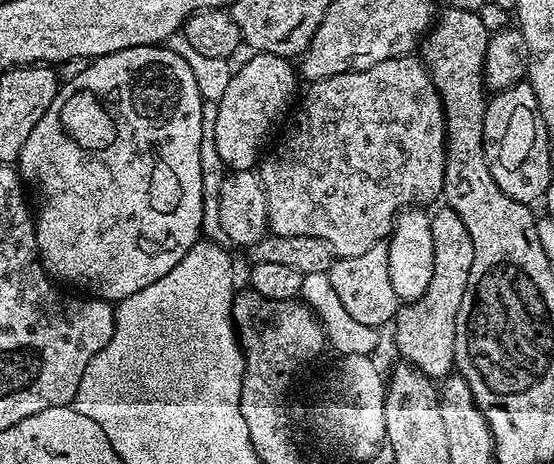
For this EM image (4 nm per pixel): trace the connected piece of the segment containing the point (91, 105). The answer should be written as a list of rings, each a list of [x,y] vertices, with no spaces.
[[[167,45],[130,47],[117,53],[96,55],[80,67],[83,68],[68,83],[64,82],[60,86],[49,109],[45,109],[41,121],[33,125],[33,133],[29,133],[29,141],[25,141],[19,154],[17,170],[28,184],[31,182],[40,191],[39,211],[37,207],[37,214],[34,216],[35,246],[44,271],[60,284],[76,283],[79,287],[87,287],[88,296],[118,301],[165,277],[165,273],[169,273],[169,269],[173,269],[173,265],[177,265],[177,261],[181,261],[181,257],[189,253],[194,243],[200,242],[203,199],[199,148],[204,98],[197,89],[193,69],[186,58],[180,52],[178,55],[177,52],[170,51]]]

